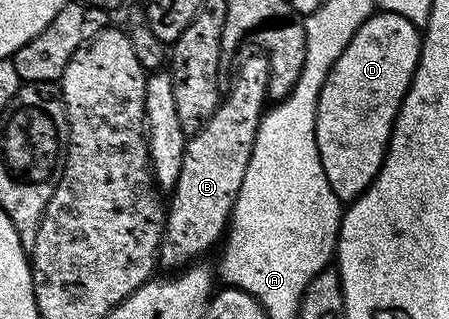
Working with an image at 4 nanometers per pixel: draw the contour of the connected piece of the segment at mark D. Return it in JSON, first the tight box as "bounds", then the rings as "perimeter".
{"bounds":[316,16,422,204],"perimeter":[[[371,16],[360,24],[359,30],[326,74],[318,93],[316,148],[320,152],[320,164],[324,164],[324,176],[328,176],[332,192],[336,192],[339,202],[343,204],[349,204],[360,197],[380,172],[382,162],[386,159],[386,147],[390,144],[390,133],[394,130],[394,121],[398,119],[398,109],[402,106],[402,98],[414,79],[418,56],[422,52],[422,40],[419,27],[407,18]]]}

